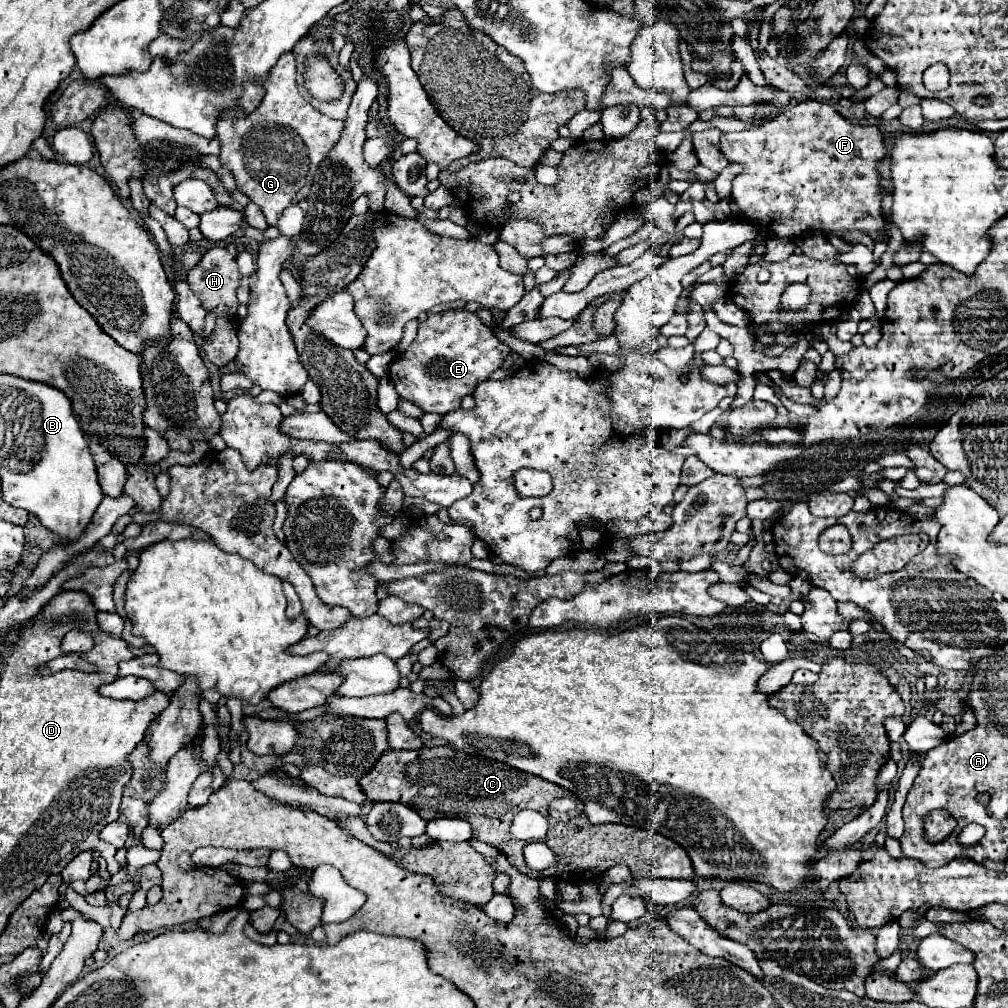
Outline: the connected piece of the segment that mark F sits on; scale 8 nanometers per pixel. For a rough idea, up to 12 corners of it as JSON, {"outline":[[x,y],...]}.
{"outline":[[805,100],[721,136],[759,230],[885,236],[887,132]]}

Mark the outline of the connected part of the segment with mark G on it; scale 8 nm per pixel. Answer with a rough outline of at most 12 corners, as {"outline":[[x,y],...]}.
{"outline":[[293,52],[253,114],[217,122],[219,162],[267,222],[345,122],[305,102]]}

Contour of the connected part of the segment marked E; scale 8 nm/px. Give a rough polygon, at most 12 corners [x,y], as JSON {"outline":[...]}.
{"outline":[[465,308],[429,314],[391,362],[397,394],[461,408],[509,356]]}

